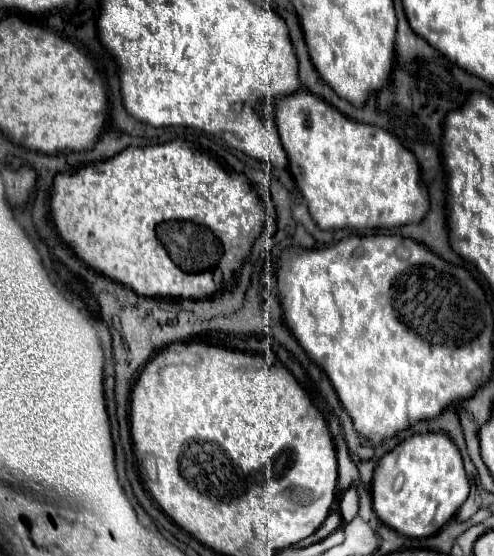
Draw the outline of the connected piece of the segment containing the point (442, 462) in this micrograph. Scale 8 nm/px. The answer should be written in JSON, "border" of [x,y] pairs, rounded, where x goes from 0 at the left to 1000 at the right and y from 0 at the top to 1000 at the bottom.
{"border":[[[868,777],[816,791],[767,827],[751,888],[755,917],[775,942],[828,968],[864,968],[885,960],[921,928],[949,892],[949,867],[933,817],[913,788],[893,777]]]}

